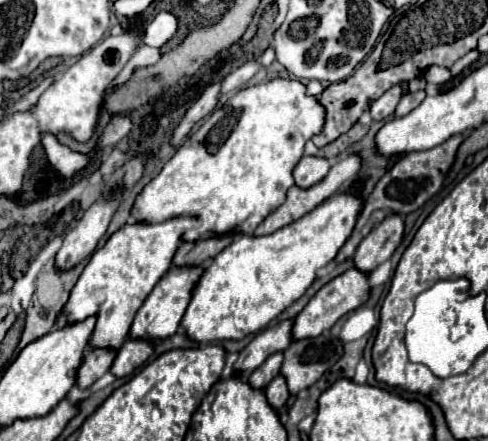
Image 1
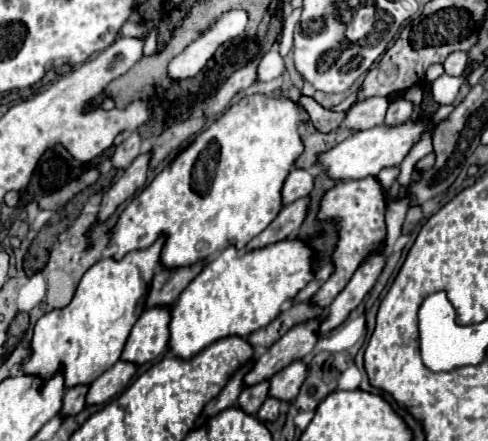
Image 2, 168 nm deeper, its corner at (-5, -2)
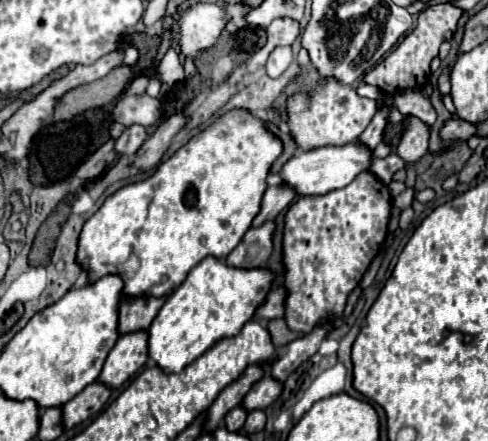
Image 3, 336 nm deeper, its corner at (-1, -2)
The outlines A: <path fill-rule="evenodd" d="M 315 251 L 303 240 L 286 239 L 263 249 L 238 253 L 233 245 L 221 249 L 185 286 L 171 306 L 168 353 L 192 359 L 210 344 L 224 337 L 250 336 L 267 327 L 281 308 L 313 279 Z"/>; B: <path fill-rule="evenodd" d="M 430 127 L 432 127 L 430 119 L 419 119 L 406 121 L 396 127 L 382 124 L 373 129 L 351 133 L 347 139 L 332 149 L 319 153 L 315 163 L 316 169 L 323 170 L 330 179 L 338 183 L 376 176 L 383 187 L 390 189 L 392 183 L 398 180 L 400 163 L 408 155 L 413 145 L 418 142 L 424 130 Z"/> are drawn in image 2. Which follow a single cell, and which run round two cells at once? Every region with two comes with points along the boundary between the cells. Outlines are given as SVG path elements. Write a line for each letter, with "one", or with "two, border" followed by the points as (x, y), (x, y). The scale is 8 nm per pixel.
A: one
B: two, border (399, 166), (397, 164), (385, 166), (374, 175)

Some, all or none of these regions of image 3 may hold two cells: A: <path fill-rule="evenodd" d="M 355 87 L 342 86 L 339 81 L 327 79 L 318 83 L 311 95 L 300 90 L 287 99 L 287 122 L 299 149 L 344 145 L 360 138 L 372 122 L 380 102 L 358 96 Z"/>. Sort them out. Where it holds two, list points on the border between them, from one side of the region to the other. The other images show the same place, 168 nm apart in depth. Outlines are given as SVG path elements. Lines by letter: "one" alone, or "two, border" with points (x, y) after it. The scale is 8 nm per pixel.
A: one

